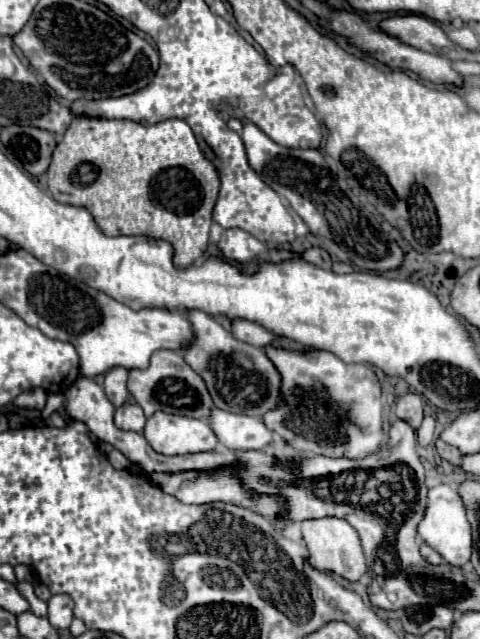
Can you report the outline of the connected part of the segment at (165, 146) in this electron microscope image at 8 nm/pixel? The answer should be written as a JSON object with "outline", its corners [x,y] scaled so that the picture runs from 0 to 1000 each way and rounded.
{"outline":[[[158,180],[146,192],[146,199],[133,208],[133,218],[117,227],[113,239],[108,239],[108,255],[100,261],[100,296],[108,302],[108,308],[125,318],[146,318],[146,321],[167,321],[179,324],[200,352],[221,365],[221,368],[308,368],[321,374],[346,374],[363,383],[363,415],[367,418],[392,418],[400,415],[425,393],[433,383],[433,355],[442,349],[442,327],[454,308],[454,293],[458,293],[458,280],[454,271],[446,264],[446,258],[421,243],[400,202],[392,199],[388,189],[379,186],[346,186],[321,196],[300,196],[300,192],[283,192],[271,186],[213,186],[213,183],[179,183],[179,180]]]}

